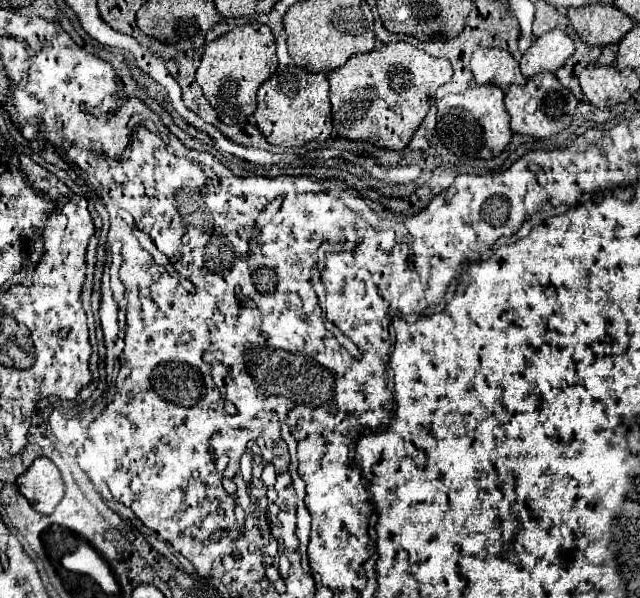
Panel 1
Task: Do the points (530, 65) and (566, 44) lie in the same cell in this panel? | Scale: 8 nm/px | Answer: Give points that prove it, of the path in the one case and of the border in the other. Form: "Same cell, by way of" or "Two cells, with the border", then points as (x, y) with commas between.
Same cell, by way of (545, 60)

